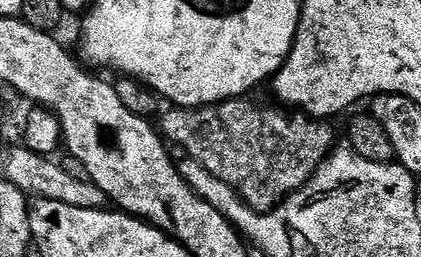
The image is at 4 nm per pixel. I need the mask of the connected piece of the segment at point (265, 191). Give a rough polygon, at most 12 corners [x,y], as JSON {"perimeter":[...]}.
{"perimeter":[[250,98],[171,109],[172,144],[272,211],[331,154],[319,117]]}

